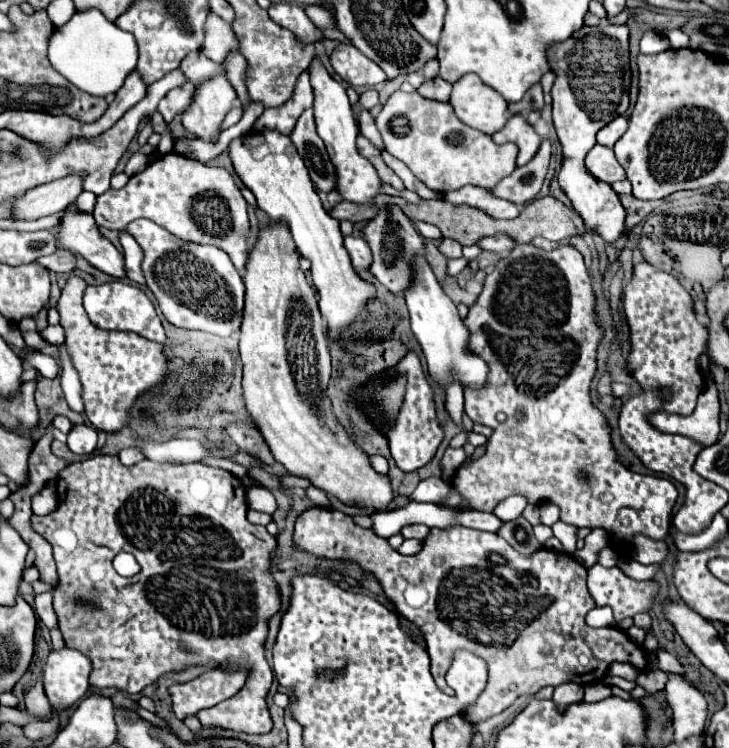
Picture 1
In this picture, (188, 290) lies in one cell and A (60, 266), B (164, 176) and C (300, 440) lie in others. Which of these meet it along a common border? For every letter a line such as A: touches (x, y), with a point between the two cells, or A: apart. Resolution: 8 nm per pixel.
A: apart
B: touches (186, 240)
C: touches (243, 301)

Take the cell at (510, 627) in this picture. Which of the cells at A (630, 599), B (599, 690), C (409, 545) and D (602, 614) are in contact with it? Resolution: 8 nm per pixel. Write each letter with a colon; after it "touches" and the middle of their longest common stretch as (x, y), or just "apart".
A: touches (588, 588)
B: touches (593, 682)
C: touches (411, 554)
D: touches (593, 626)

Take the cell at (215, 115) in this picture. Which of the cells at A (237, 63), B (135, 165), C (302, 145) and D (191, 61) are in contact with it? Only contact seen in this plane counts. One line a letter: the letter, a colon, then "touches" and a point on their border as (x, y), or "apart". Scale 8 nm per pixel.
A: touches (232, 88)
B: apart
C: apart
D: touches (212, 79)

